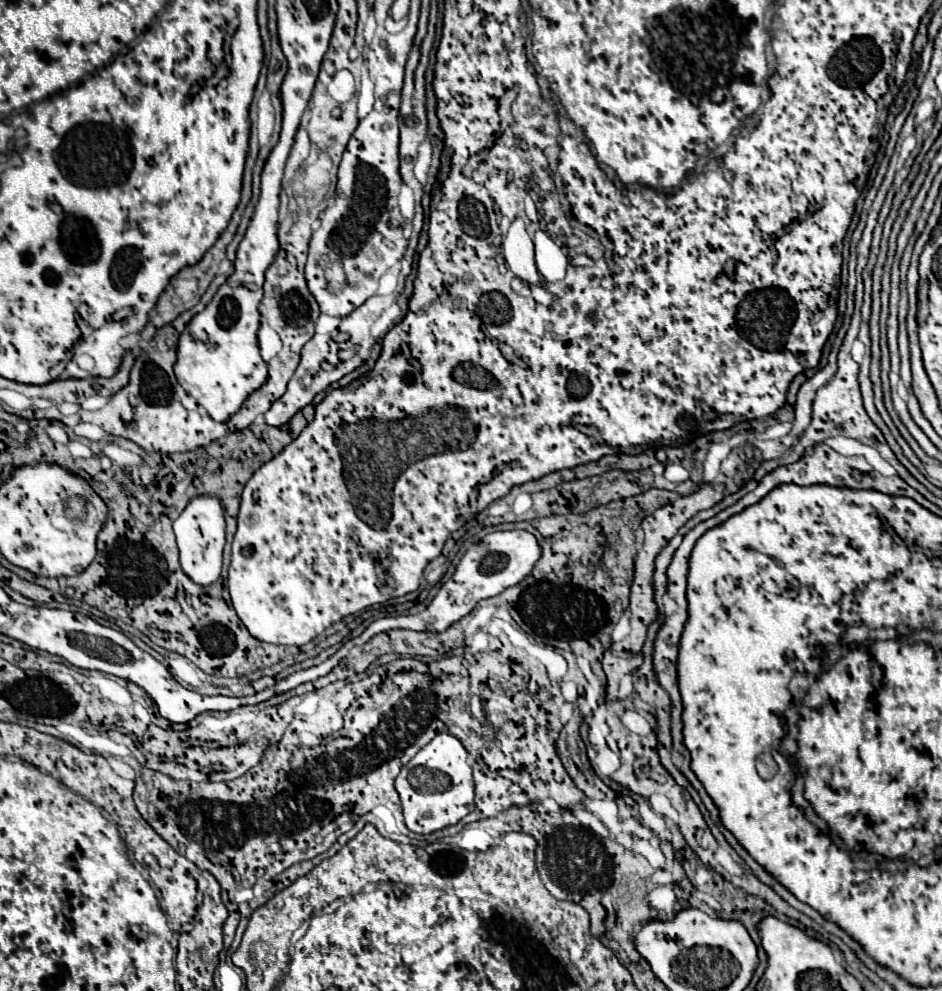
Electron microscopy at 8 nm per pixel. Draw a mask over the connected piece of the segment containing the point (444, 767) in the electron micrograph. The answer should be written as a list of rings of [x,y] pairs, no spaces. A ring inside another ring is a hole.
[[[451,733],[435,735],[407,765],[403,765],[395,779],[395,789],[401,797],[405,825],[413,833],[433,833],[447,825],[455,825],[475,809],[475,783],[467,763],[467,751]]]

